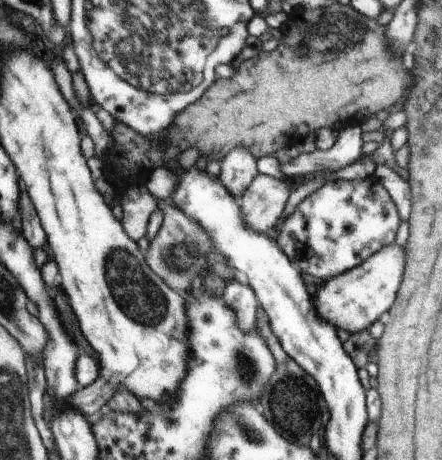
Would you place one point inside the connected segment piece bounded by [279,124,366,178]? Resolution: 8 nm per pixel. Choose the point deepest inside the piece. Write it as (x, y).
(348, 147)

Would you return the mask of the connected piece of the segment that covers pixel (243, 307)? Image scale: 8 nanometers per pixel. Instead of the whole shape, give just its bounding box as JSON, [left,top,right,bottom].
[221,278,259,331]

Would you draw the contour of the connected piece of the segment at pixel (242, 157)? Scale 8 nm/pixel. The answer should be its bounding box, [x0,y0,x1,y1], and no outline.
[217,148,259,200]

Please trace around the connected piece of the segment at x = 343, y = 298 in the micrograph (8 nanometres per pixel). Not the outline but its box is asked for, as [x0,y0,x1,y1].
[311,244,405,334]

